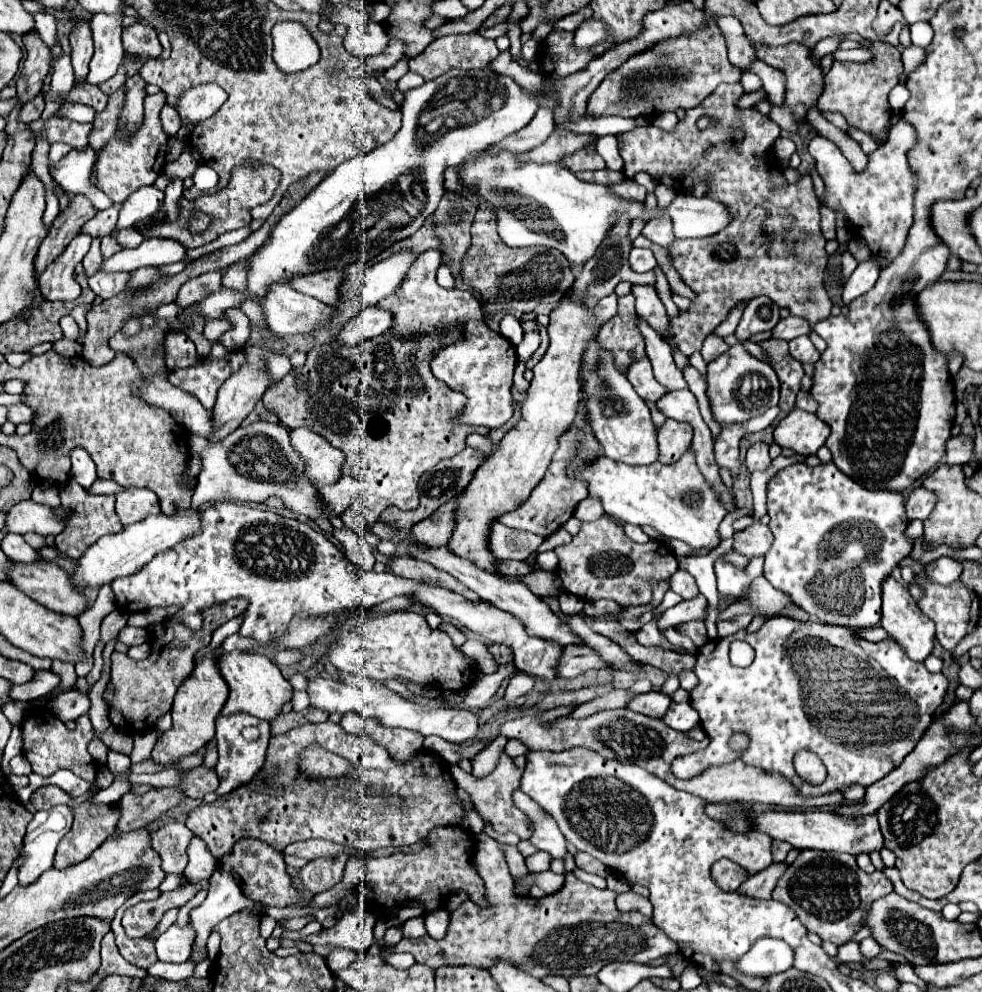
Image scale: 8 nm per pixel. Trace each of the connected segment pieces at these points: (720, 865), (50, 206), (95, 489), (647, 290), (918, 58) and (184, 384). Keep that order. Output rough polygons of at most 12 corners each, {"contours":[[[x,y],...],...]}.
{"contours":[[[722,858],[711,875],[723,891],[735,891],[748,879],[736,863]],[[51,177],[47,183],[47,209],[43,223],[51,229],[51,221],[59,215],[59,201],[53,193]],[[97,479],[87,493],[115,495],[123,487],[115,481]],[[633,285],[637,315],[667,337],[669,317],[655,287]],[[917,45],[901,51],[903,71],[915,71],[925,61]],[[245,351],[203,357],[169,381],[213,409],[217,389],[245,365]]]}

